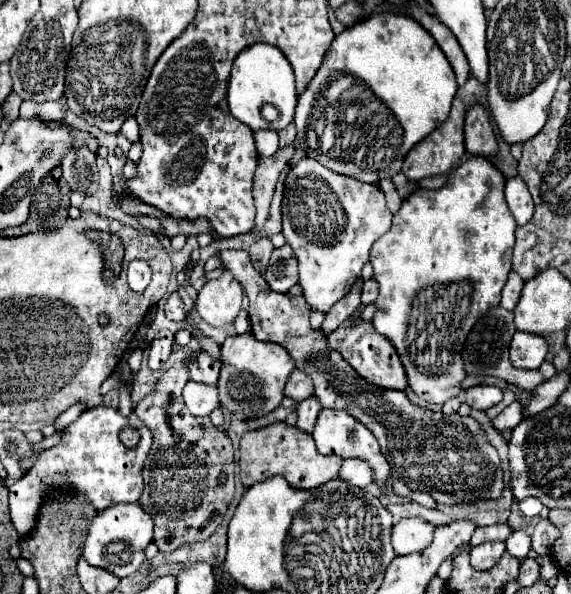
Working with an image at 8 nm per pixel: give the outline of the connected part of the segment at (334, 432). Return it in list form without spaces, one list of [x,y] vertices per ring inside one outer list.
[[[322,410],[320,416],[318,416],[318,420],[316,420],[312,438],[316,442],[316,448],[324,456],[340,456],[344,460],[346,458],[362,458],[364,462],[368,462],[370,468],[372,468],[372,472],[374,472],[374,478],[372,478],[374,484],[378,484],[378,488],[384,490],[384,486],[386,486],[386,482],[390,478],[388,462],[384,460],[384,456],[380,452],[378,440],[354,416],[348,416],[348,412],[342,412],[342,410]]]

